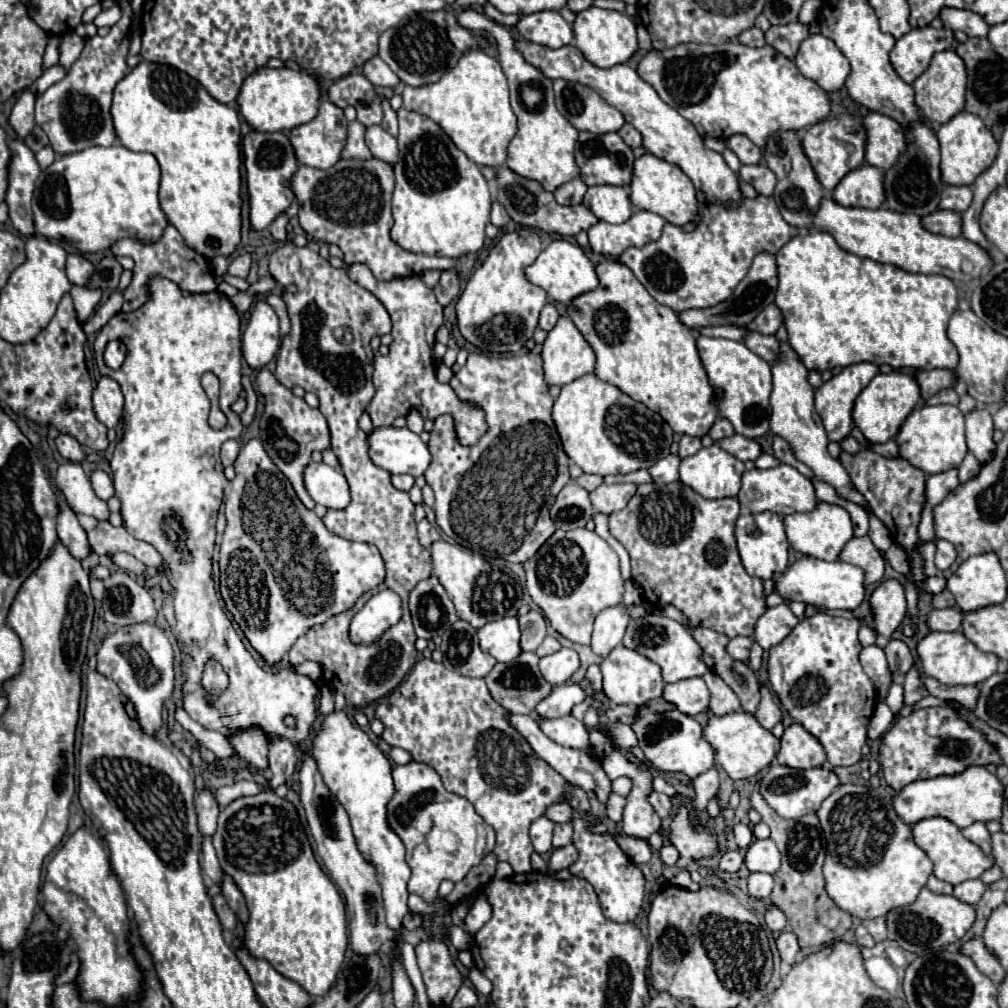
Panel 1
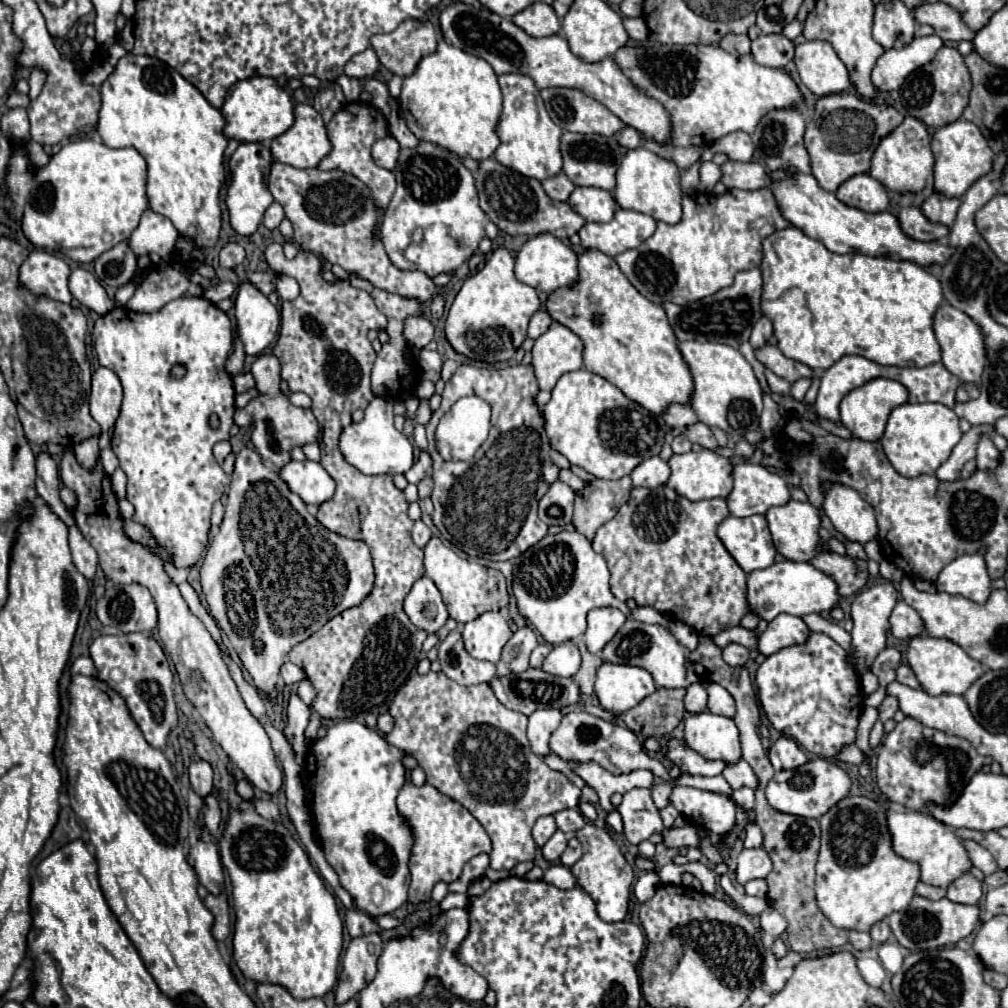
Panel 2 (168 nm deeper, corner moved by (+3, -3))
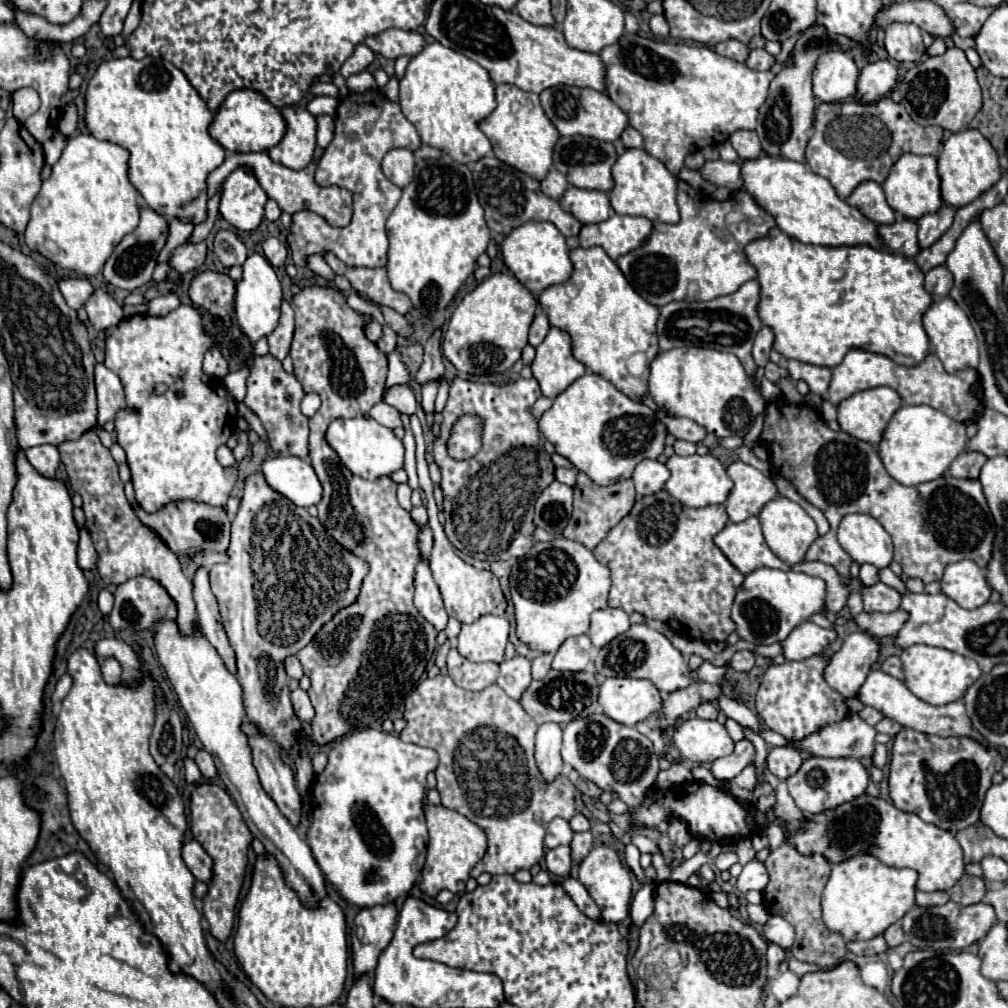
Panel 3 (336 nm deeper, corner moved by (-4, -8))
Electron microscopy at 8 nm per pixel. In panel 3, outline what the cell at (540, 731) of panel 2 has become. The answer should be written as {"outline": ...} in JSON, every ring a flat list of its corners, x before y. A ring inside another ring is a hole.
{"outline":[[557,723,539,725,535,741,535,759,545,781,553,781,561,773,563,759,559,751,561,751,561,727]]}

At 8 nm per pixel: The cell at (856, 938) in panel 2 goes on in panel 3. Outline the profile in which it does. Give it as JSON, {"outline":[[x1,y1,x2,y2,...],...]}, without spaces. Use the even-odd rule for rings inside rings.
{"outline":[[877,935,867,941,851,941,851,943,847,943,847,949,855,955,879,955,879,953,887,951,887,943,885,943,883,935]]}

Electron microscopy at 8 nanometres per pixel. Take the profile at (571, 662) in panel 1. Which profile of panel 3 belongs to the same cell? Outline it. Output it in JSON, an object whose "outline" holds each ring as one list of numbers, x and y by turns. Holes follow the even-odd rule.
{"outline":[[579,635,579,637,569,637,559,651,553,657,553,669,557,671,585,671,591,663,591,651,593,645,589,641,587,635]]}

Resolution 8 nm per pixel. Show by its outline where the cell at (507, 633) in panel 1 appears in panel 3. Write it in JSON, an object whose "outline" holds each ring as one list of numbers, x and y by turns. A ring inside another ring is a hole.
{"outline":[[483,615,479,621,463,625,459,633,459,653,469,661,501,663,509,637,509,621,505,617]]}

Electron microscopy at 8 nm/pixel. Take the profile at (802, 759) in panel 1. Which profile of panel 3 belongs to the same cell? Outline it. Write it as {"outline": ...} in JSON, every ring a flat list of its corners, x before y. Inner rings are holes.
{"outline":[[773,747,767,755,767,767,777,779,787,779,799,771,803,757,791,747]]}

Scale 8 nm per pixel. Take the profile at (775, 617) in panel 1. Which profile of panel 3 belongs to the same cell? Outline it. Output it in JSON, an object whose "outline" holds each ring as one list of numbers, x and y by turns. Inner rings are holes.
{"outline":[[805,621,801,625,797,625,783,641,783,655,785,659,809,659,817,653,821,653,833,639,837,637,837,633,833,629,823,629,819,625,815,625,813,621]]}

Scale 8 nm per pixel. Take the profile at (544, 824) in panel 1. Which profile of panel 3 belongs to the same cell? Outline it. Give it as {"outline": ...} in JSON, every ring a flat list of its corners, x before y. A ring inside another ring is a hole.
{"outline":[[553,819,547,827,547,837,545,837,545,845,549,849,559,847,559,845,567,845,573,839,573,831,569,827,569,823,565,819]]}

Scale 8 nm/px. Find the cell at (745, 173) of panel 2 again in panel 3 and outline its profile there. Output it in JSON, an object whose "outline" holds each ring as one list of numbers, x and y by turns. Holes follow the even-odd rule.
{"outline":[[721,159,705,161,701,175,713,185,723,185,731,191,737,191,741,187,741,165,737,161,735,163,725,163]]}

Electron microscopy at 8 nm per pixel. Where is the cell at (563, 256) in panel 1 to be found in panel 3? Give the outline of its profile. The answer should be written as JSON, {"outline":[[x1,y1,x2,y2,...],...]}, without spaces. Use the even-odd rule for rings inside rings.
{"outline":[[525,223,519,229,513,229,501,243,503,261,513,271,513,275,535,295,539,297,551,285,565,283,573,273,573,263,569,257,569,247,565,237,551,223]]}

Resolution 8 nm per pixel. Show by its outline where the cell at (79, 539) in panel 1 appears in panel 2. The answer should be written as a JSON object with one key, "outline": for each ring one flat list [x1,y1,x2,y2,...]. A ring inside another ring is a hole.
{"outline":[[40,452,36,456,36,492,52,506,52,510,66,522,66,526,72,526,74,524,72,512,66,510,66,506,62,504,58,496,58,488,60,488,60,480,58,480,56,462,48,452]]}

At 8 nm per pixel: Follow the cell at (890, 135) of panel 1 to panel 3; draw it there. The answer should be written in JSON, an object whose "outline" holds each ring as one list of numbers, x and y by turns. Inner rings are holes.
{"outline":[[901,153,901,157,897,159,897,163,891,167,883,189,885,189,885,197,887,203,903,213,907,219,919,219,925,213,933,213,937,211,943,201,941,201,941,193,939,193,939,173,937,173,937,159,933,155,913,155,913,153]]}

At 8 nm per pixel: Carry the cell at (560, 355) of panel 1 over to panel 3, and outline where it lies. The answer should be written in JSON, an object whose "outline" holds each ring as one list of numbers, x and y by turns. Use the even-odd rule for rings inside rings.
{"outline":[[551,327,545,341,537,347,531,371,541,385,541,393,555,399,585,373,585,365,573,357,569,333]]}

